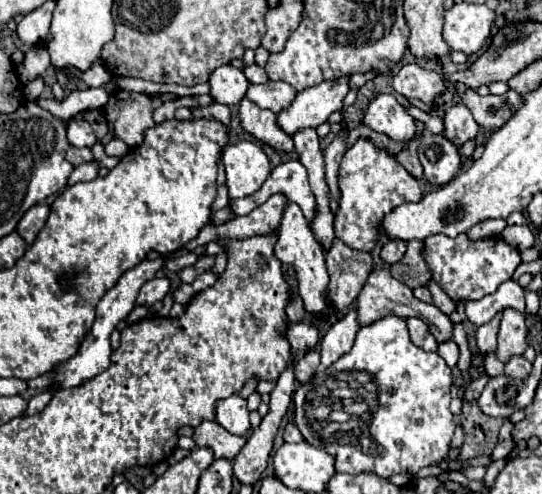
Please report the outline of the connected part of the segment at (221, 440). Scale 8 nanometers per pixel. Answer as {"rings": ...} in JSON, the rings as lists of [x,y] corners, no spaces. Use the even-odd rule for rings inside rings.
{"rings":[[[202,421],[198,427],[194,427],[192,439],[198,447],[210,447],[214,451],[214,459],[224,457],[228,461],[232,461],[246,443],[246,437],[230,435],[214,421]]]}

